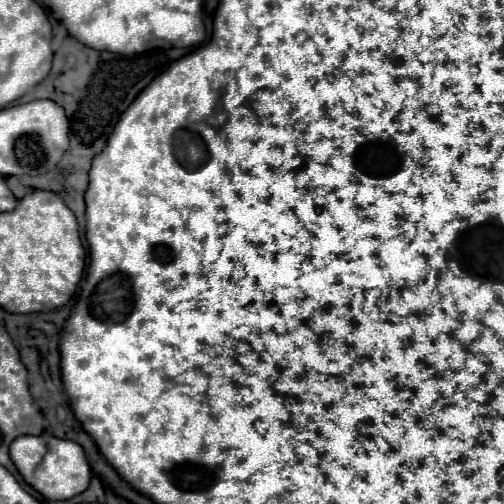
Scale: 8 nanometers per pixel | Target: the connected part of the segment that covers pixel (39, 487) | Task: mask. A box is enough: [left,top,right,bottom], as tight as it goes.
[9,435,91,499]

